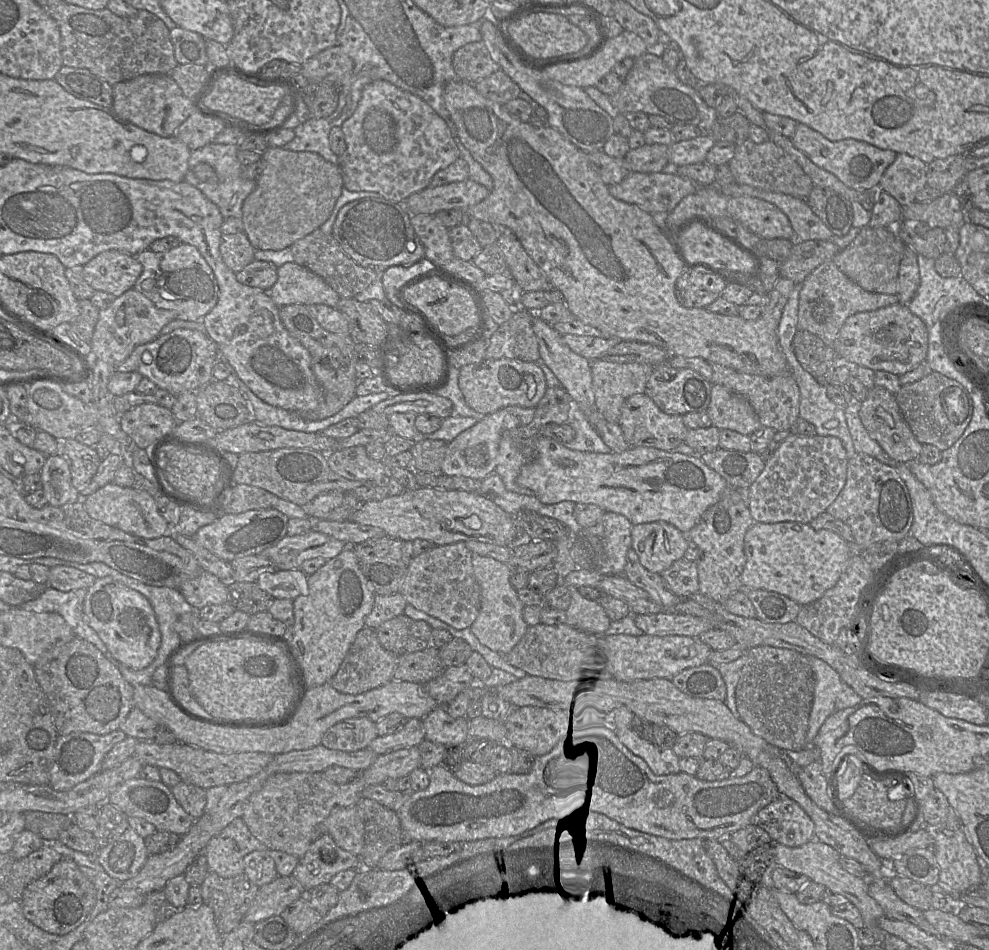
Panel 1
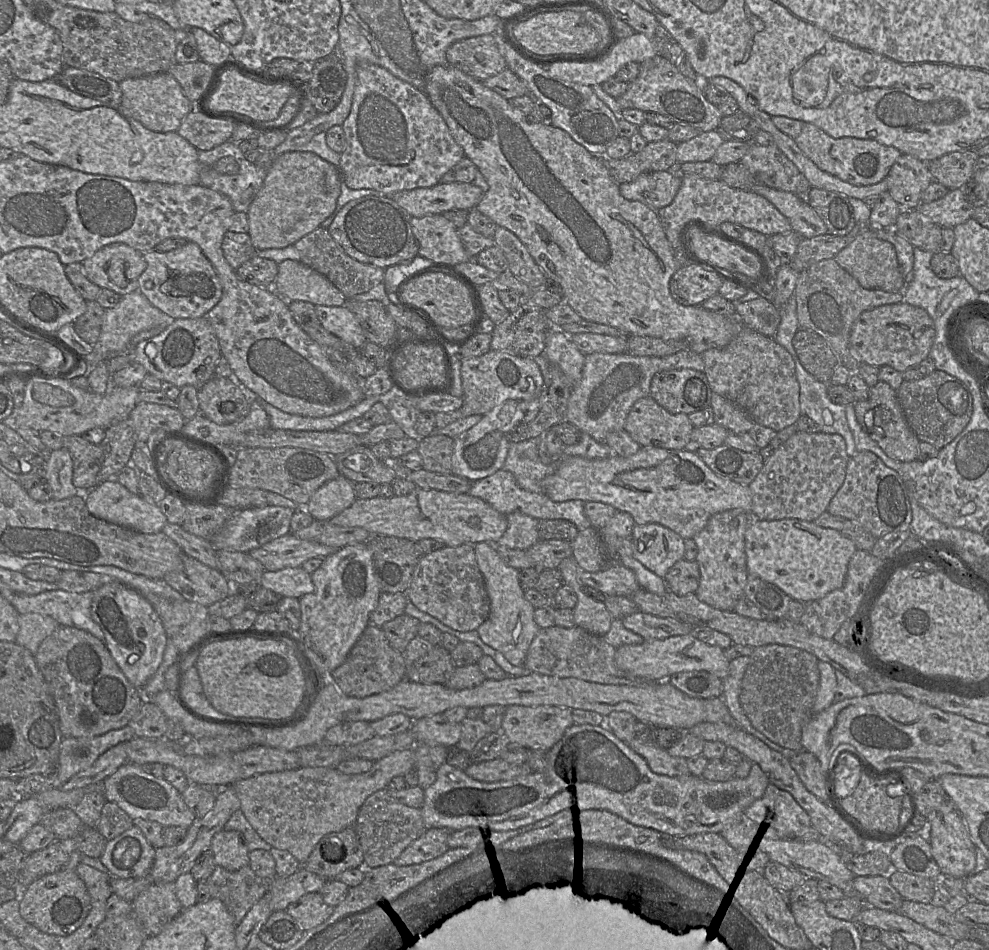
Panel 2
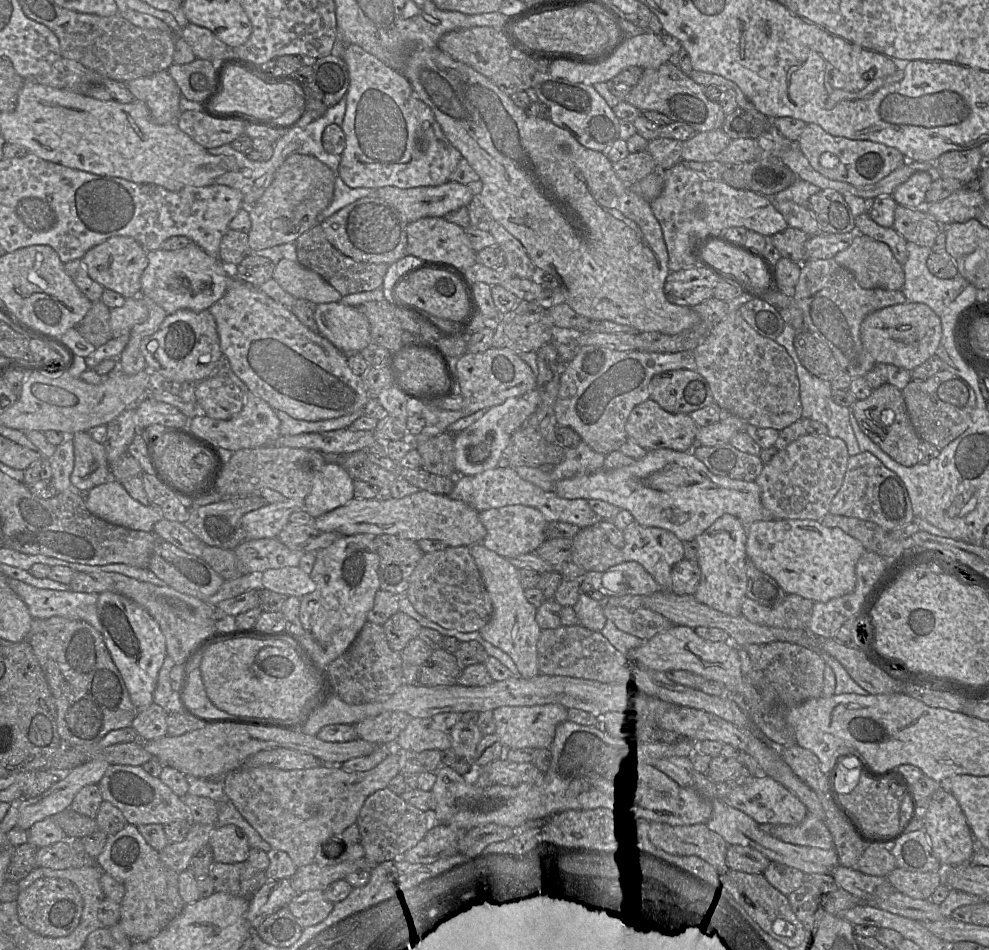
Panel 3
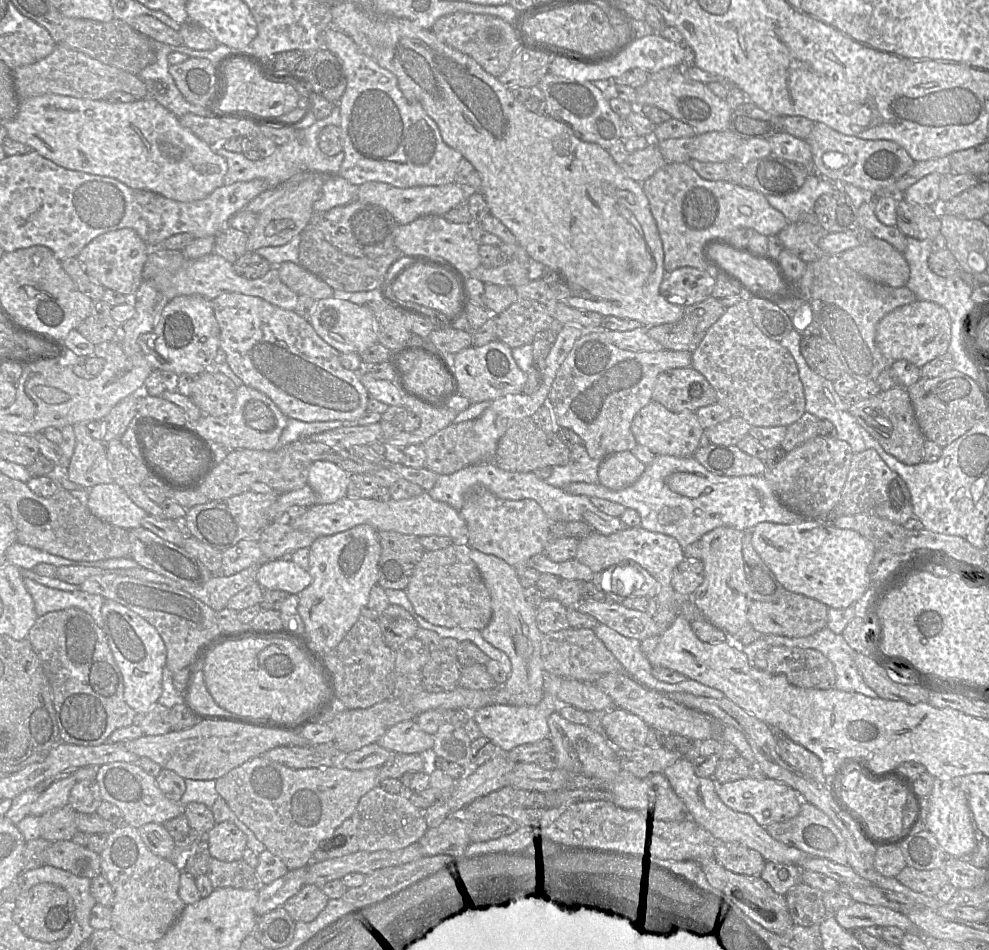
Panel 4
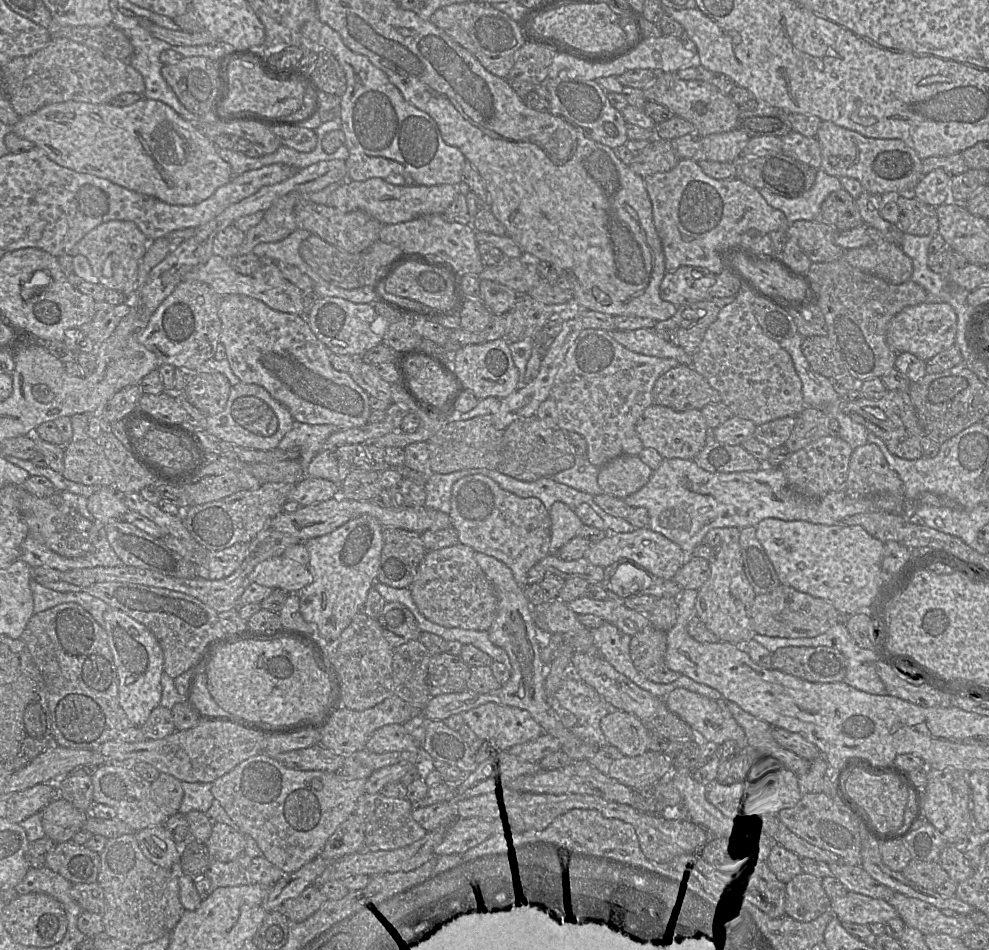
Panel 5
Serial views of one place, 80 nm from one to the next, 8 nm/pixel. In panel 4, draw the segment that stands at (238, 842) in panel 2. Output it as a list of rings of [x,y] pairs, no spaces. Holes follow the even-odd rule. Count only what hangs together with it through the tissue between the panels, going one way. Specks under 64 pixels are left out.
[[[231,822],[215,824],[205,838],[212,859],[222,862],[241,860],[247,848],[245,834]]]

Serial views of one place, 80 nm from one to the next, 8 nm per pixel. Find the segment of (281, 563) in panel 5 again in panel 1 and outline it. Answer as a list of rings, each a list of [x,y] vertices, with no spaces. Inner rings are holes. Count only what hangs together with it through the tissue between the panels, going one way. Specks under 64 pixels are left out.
[[[301,568],[262,573],[256,582],[274,599],[294,600],[308,594],[308,575]]]

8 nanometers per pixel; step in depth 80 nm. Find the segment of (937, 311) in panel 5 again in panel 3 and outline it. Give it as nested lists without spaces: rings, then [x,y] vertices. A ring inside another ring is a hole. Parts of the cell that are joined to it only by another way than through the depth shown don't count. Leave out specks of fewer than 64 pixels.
[[[905,302],[868,314],[860,327],[861,341],[876,364],[892,364],[913,370],[936,353],[942,338],[939,316],[926,304]]]

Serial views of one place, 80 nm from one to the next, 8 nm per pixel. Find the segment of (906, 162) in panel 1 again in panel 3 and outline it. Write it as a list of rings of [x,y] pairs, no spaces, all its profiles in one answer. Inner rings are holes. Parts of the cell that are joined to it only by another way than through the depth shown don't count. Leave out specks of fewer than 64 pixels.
[[[916,172],[907,181],[896,187],[892,197],[898,205],[923,208],[927,204],[926,192],[935,177],[934,172]]]

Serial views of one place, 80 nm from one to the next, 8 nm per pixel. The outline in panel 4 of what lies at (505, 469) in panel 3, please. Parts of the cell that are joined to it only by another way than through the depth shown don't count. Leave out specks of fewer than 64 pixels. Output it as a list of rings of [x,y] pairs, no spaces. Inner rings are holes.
[[[493,462],[468,465],[452,474],[439,475],[435,485],[428,494],[436,501],[445,502],[459,511],[464,504],[464,495],[473,485],[483,485],[499,498],[506,500],[531,499],[537,502],[551,523],[568,523],[583,521],[583,513],[590,511],[605,520],[615,531],[626,528],[619,517],[612,517],[597,509],[586,496],[568,494],[562,488],[547,484],[534,473],[518,473],[505,471]]]

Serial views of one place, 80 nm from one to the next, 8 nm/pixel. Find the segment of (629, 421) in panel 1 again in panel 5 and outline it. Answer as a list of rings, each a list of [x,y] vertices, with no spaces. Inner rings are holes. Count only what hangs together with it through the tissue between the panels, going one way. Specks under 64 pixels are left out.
[[[652,404],[643,411],[635,428],[643,447],[657,451],[663,459],[691,460],[706,446],[708,426],[700,410],[675,412]]]

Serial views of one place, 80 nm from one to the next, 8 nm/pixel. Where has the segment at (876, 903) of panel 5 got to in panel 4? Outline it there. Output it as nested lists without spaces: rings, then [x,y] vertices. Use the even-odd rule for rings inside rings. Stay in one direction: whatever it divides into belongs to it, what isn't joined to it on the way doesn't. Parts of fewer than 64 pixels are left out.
[[[852,902],[833,914],[837,922],[846,930],[866,926],[896,926],[905,933],[920,934],[909,918],[901,912],[887,907]]]

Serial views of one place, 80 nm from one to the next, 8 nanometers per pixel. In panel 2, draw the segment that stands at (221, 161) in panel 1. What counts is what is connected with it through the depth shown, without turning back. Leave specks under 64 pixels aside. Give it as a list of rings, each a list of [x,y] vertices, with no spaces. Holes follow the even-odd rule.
[[[231,140],[210,150],[198,151],[198,159],[202,165],[200,185],[228,197],[235,212],[247,213],[264,183],[268,169],[247,161],[243,152]],[[225,156],[234,157],[238,164],[238,173],[221,174],[213,169],[213,164]]]

